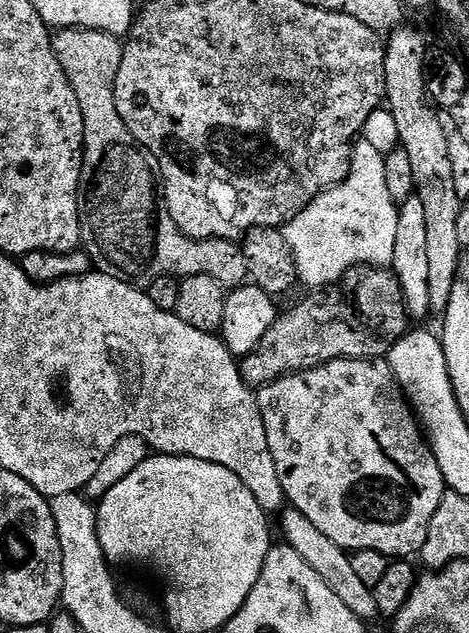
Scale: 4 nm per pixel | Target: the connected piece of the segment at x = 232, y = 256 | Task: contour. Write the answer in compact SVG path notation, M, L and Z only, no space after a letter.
M57 29L52 38L52 46L58 55L58 63L62 63L62 71L66 71L66 79L70 79L70 87L74 87L78 107L82 107L84 162L80 168L78 207L82 248L93 266L99 272L137 287L146 287L158 277L183 279L202 274L210 275L228 291L245 284L248 264L243 248L237 242L192 240L167 215L158 215L160 195L153 162L141 149L134 135L130 135L126 123L122 123L122 115L118 115L118 103L114 103L114 83L118 79L118 67L122 67L124 54L121 38L93 29Z

